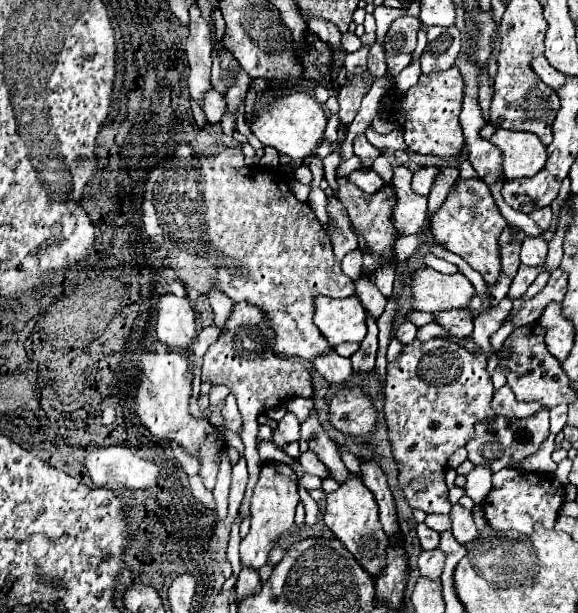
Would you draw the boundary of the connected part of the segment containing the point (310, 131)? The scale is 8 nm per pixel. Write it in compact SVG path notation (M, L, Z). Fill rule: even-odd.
M291 93L277 99L273 105L261 109L251 123L251 131L263 145L275 147L281 155L287 155L293 161L305 161L313 157L317 147L323 143L327 127L325 109L307 93Z

